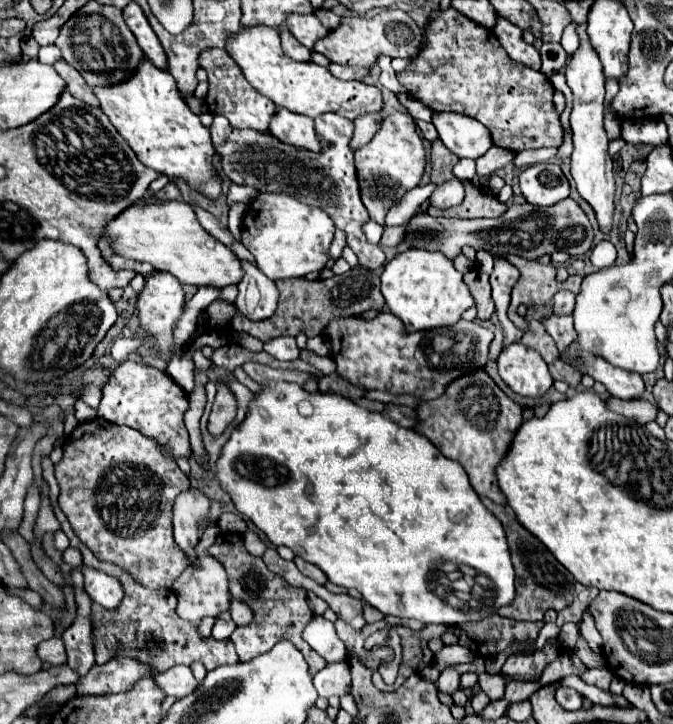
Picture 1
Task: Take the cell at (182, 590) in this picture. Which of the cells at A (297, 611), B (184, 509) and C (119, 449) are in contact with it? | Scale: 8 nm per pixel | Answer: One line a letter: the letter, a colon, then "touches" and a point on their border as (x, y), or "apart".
A: touches (219, 564)
B: touches (196, 552)
C: touches (178, 575)

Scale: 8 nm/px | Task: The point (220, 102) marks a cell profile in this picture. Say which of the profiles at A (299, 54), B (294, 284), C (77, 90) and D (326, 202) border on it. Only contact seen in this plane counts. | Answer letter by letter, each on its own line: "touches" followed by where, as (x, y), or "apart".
A: apart
B: apart
C: apart
D: touches (240, 128)

